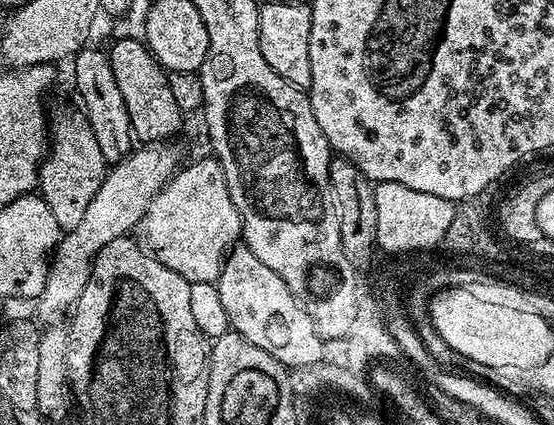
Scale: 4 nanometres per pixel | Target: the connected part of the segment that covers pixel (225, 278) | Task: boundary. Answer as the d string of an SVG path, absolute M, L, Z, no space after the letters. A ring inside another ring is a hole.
M231 247L216 283L220 302L224 302L224 310L228 310L231 329L260 346L260 350L272 354L272 358L285 364L287 369L297 370L306 360L315 361L322 353L322 337L302 316L298 299L290 287L275 272L268 270L250 248Z

